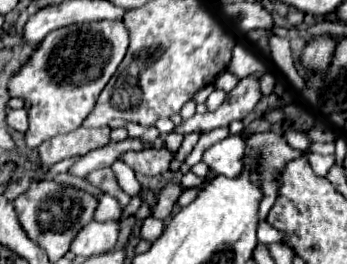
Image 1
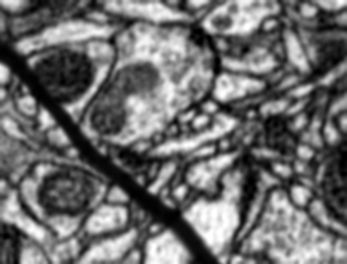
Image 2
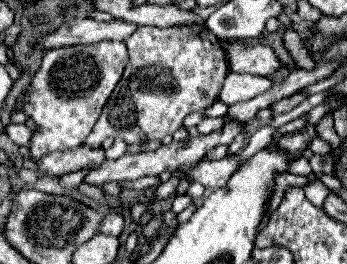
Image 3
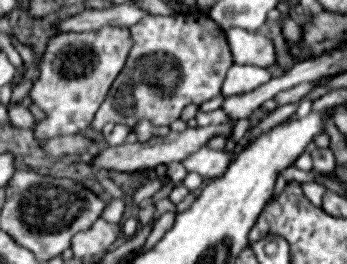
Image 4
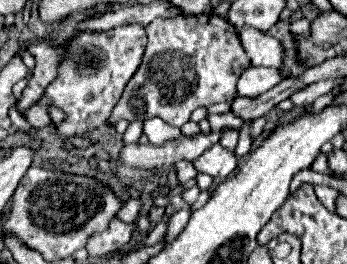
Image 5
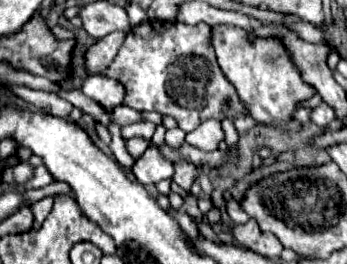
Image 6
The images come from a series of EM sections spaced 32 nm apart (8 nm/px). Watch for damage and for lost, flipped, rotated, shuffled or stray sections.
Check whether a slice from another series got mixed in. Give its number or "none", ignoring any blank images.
none

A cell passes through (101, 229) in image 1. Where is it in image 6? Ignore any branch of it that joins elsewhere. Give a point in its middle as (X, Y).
(248, 236)

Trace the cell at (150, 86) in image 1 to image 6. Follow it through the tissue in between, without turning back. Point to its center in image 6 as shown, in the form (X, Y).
(168, 68)

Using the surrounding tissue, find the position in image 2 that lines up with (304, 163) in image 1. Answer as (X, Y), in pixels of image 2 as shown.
(283, 189)

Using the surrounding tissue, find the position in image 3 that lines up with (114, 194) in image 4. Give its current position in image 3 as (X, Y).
(117, 207)

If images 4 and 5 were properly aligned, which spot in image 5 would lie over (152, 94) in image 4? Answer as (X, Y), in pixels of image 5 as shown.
(164, 94)

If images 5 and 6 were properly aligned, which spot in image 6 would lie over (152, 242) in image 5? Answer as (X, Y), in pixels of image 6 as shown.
(219, 245)

